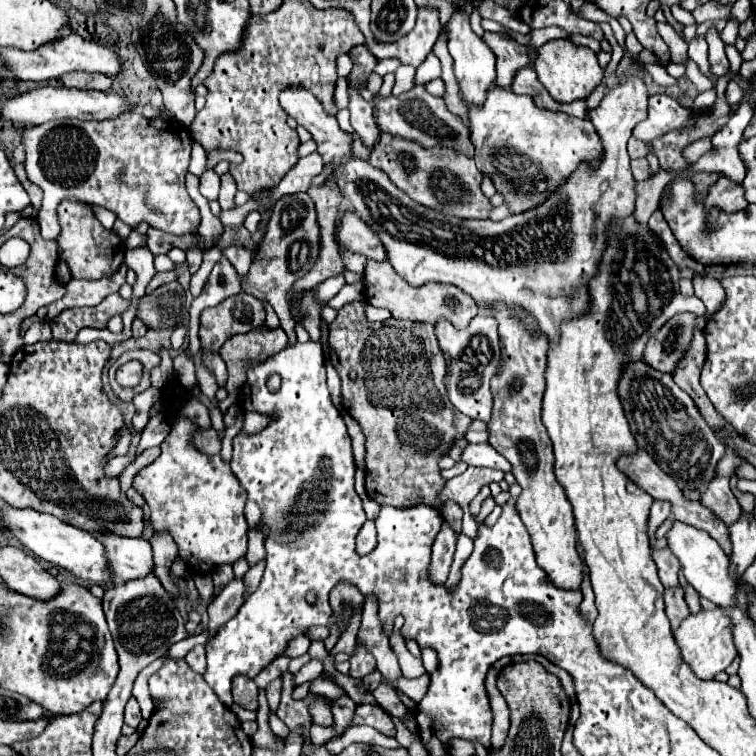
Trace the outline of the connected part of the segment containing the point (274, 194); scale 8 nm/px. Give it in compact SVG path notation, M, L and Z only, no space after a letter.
M317 152L301 158L285 176L283 180L271 188L271 202L275 204L281 196L285 194L297 194L297 192L307 192L309 190L309 184L311 184L311 178L317 176L321 170L323 170L323 160Z

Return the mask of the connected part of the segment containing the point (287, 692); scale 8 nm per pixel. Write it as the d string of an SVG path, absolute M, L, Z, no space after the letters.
M285 672L281 678L283 678L283 694L281 694L281 704L275 714L287 724L289 730L297 726L305 726L309 730L309 726L313 724L309 718L309 702L313 702L317 696L293 700L293 676Z

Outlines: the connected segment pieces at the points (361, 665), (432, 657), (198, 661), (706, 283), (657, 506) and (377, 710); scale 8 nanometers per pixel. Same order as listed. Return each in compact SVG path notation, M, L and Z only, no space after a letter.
M357 642L357 648L351 654L349 662L351 662L351 672L349 672L351 676L367 676L377 668L375 658L371 656L371 652L361 642Z
M421 648L421 660L423 660L423 666L427 672L433 672L437 668L437 654L431 650L431 648Z
M195 646L195 648L185 656L185 660L187 660L187 664L189 664L195 672L203 674L207 666L205 646Z
M695 276L693 284L695 284L695 296L707 308L707 316L717 312L721 302L723 302L723 298L725 298L721 282L717 278L711 278L711 276Z
M653 502L651 506L651 514L649 514L649 522L647 522L647 536L651 540L651 544L655 542L655 530L669 518L669 506L665 506L665 502Z
M359 704L355 710L355 716L351 720L349 726L371 726L375 730L379 730L385 736L395 736L395 724L391 720L391 716L377 704Z

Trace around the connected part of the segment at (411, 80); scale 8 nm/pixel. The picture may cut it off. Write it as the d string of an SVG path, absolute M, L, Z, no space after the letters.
M399 66L395 70L395 86L393 86L393 94L401 94L407 92L415 86L415 68L413 66Z

